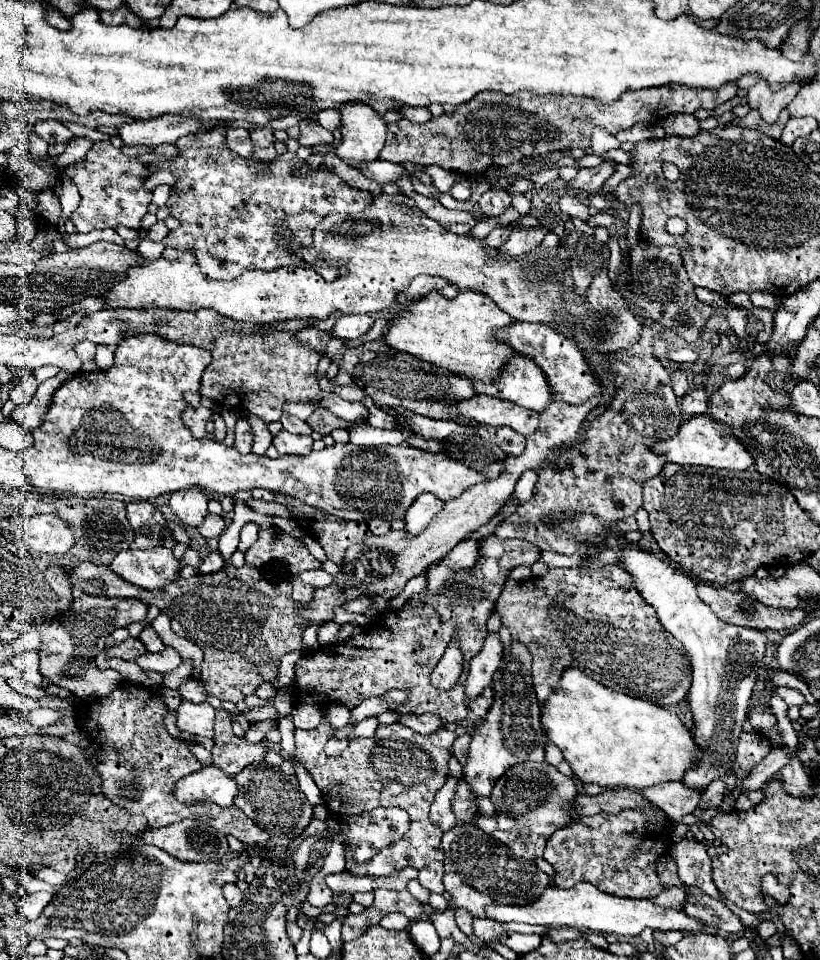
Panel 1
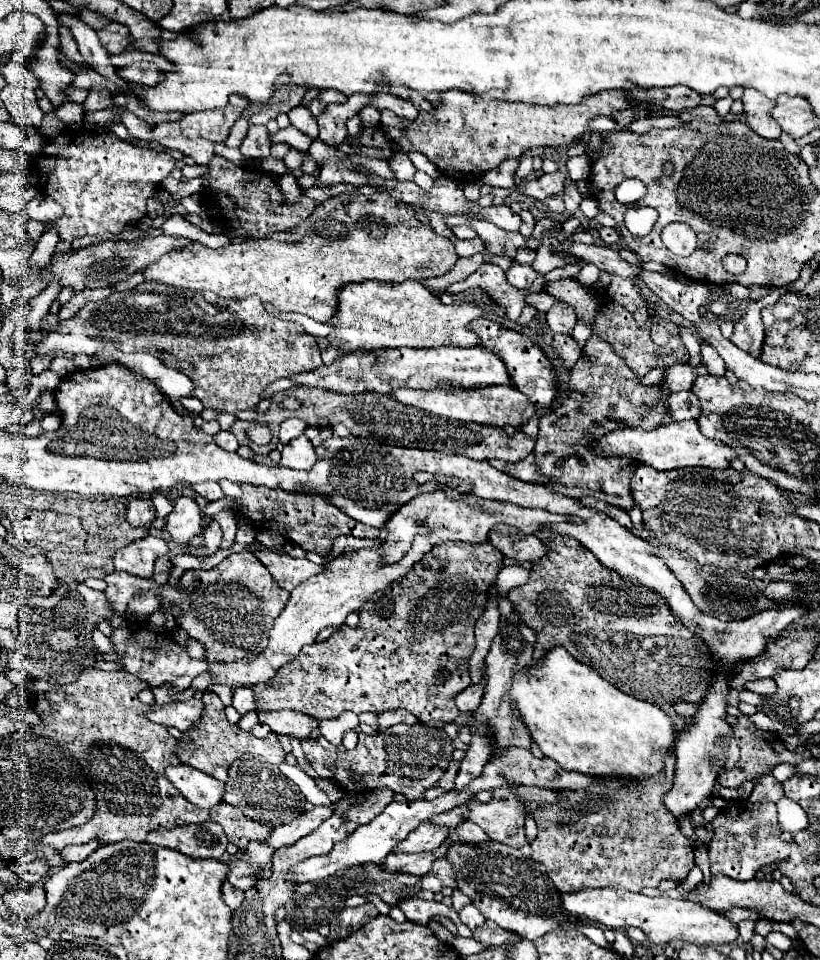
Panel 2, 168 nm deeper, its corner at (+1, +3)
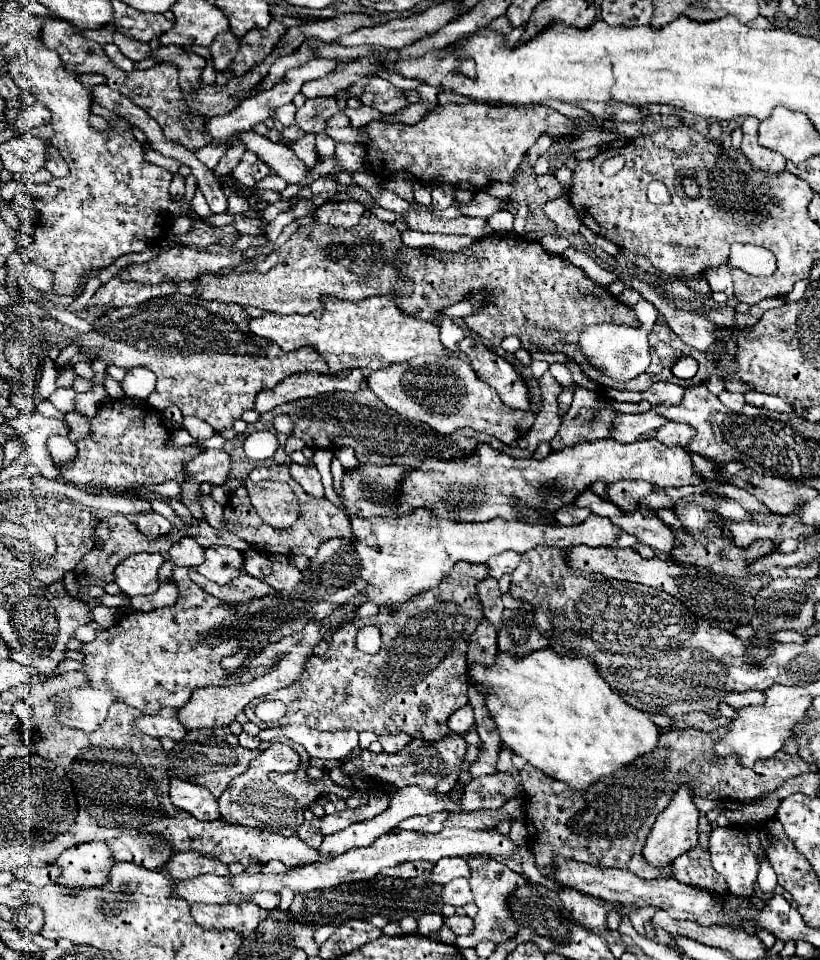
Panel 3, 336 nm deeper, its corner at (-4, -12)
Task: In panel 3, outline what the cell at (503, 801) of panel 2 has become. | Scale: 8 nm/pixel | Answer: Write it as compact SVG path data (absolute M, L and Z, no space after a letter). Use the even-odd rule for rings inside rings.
M443 828L439 834L423 834L423 832L399 832L399 834L385 834L375 840L375 844L367 848L355 848L349 850L335 860L323 862L323 864L311 864L311 866L299 866L297 870L287 870L285 874L237 874L229 876L231 886L237 894L249 896L253 892L273 892L279 894L283 886L289 886L293 892L313 892L313 890L323 890L323 888L333 888L345 882L359 882L359 880L369 880L373 878L381 868L397 866L403 862L413 862L413 860L429 860L437 862L439 858L445 856L491 856L491 858L509 858L517 852L517 846L509 836L503 836L495 830L467 830L467 828Z

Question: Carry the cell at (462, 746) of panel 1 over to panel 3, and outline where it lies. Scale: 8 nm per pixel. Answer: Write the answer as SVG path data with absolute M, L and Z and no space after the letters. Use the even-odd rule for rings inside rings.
M437 812L429 816L413 816L397 824L391 832L401 832L401 830L415 830L415 832L425 832L425 834L437 834L443 828L443 822L449 812Z

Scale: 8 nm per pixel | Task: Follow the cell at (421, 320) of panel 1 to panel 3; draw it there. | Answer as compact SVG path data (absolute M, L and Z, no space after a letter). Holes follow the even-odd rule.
M323 296L321 308L301 316L281 316L265 312L261 318L249 320L249 330L255 336L273 340L279 344L283 352L291 352L303 346L313 346L329 364L331 372L339 372L345 368L361 368L361 370L381 370L391 366L393 362L411 360L419 354L435 354L449 356L439 342L439 326L433 322L423 322L413 316L403 316L399 308L387 296L371 296L367 300L351 302L341 300L337 296Z

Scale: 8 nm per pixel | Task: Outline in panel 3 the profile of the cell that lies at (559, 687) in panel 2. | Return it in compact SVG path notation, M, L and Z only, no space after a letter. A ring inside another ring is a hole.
M553 648L535 650L525 656L497 650L493 666L471 664L467 674L471 678L469 682L485 692L485 706L499 730L501 742L543 774L561 780L571 788L587 790L587 786L601 776L609 776L631 764L631 760L651 752L659 740L659 728L649 716L629 706L617 692L613 692L589 660L559 656Z

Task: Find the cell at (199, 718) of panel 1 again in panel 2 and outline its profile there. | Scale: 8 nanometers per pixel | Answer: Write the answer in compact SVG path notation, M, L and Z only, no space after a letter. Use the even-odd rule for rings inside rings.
M188 699L188 701L170 703L164 707L154 705L154 709L148 715L150 715L150 721L154 723L176 727L178 731L188 733L198 727L202 713L204 713L204 703L200 699Z

